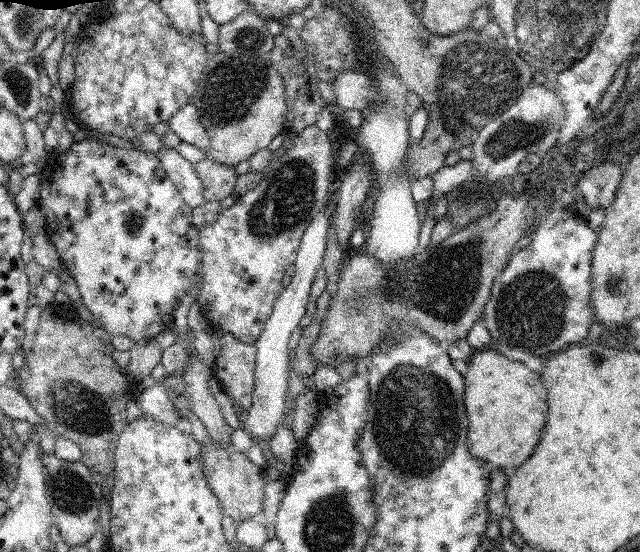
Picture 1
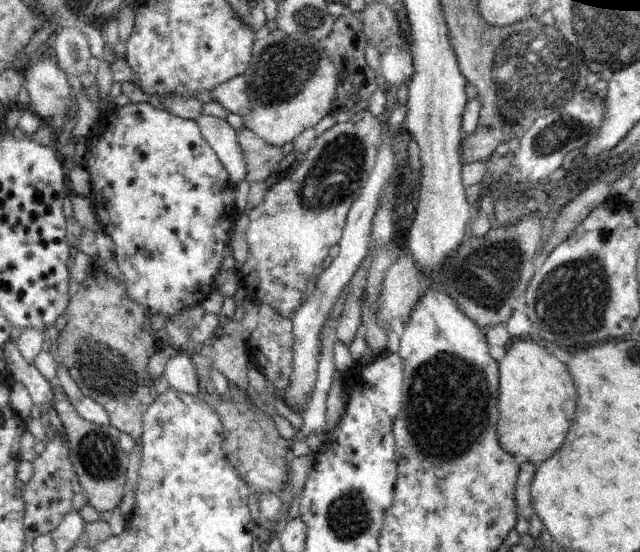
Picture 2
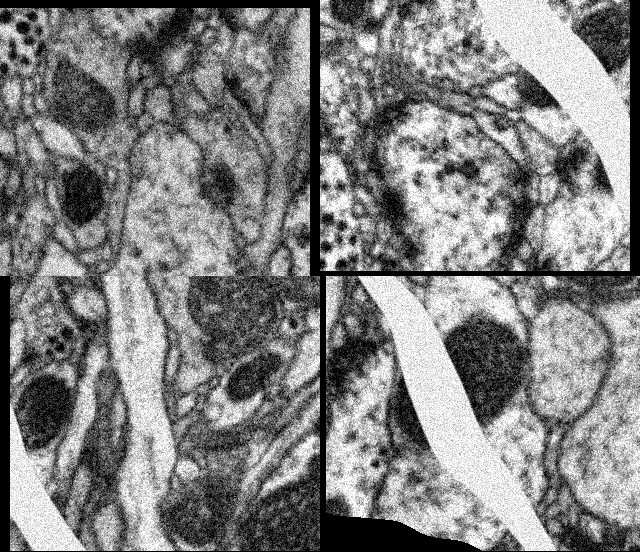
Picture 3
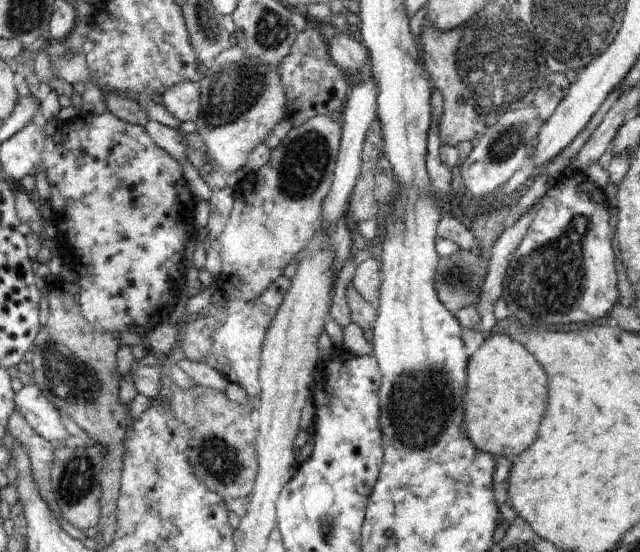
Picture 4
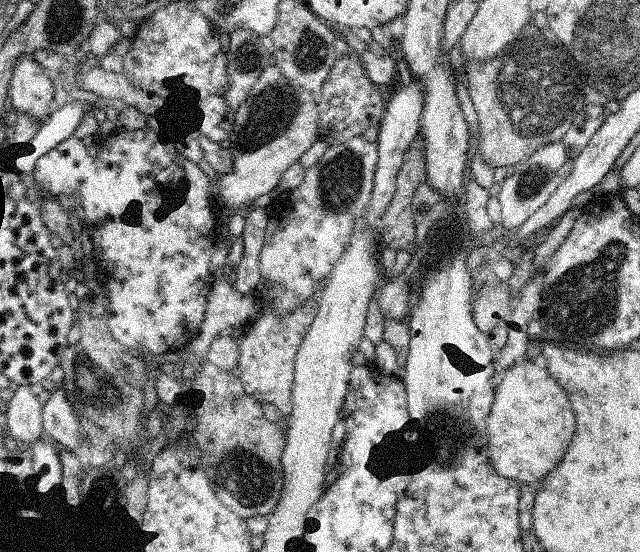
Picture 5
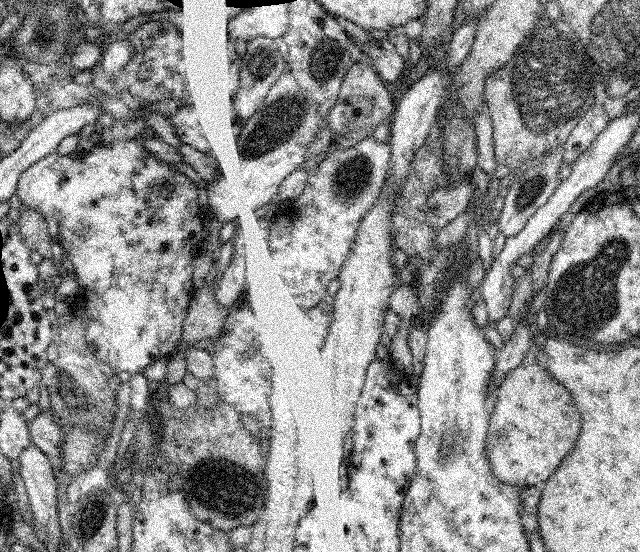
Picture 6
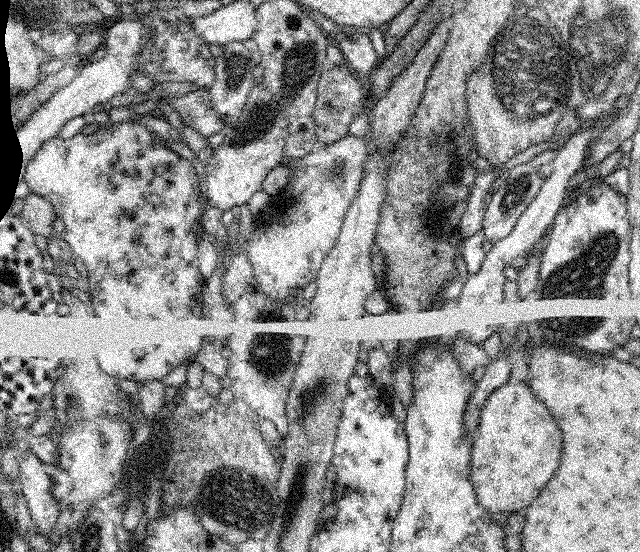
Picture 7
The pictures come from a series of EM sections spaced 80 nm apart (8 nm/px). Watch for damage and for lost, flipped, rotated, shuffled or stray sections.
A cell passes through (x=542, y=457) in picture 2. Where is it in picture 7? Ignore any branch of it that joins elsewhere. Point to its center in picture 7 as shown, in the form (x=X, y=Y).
(x=518, y=449)

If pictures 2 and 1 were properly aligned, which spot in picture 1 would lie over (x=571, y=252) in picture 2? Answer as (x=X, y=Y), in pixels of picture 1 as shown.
(x=526, y=258)

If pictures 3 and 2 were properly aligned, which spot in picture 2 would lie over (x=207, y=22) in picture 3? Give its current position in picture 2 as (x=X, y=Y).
(x=227, y=293)

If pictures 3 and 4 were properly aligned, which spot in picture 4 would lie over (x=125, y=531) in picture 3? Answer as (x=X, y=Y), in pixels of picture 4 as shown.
(x=389, y=287)

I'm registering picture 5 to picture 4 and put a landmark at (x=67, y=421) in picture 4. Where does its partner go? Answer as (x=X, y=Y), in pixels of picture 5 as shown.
(x=97, y=436)

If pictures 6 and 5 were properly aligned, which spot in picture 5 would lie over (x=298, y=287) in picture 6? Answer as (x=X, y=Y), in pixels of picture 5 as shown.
(x=283, y=283)

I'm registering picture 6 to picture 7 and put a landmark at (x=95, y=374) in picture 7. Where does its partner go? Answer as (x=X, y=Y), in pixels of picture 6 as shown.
(x=82, y=357)

